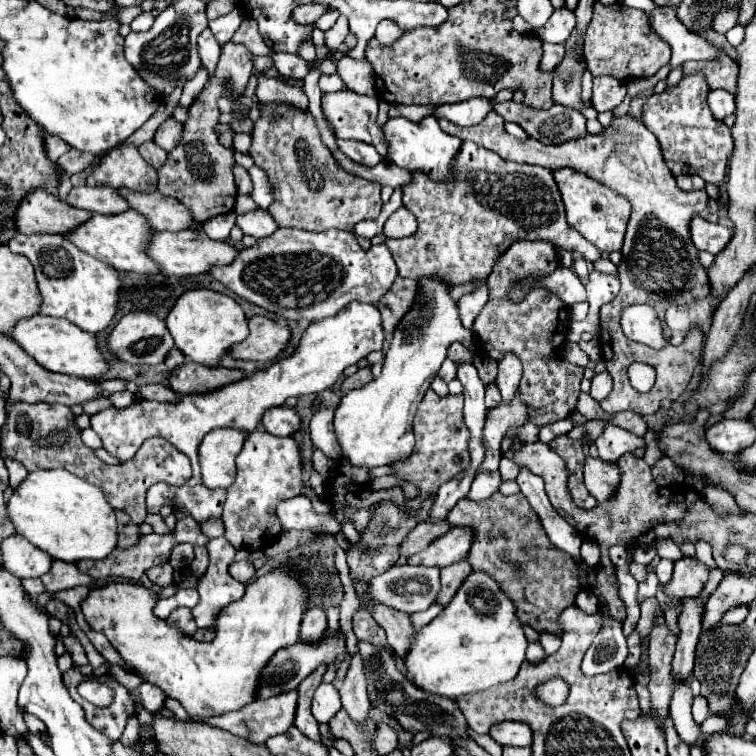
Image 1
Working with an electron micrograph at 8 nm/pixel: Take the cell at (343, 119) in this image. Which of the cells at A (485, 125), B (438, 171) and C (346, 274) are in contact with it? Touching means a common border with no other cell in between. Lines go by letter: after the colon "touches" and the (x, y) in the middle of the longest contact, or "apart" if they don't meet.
A: apart
B: touches (384, 141)
C: apart

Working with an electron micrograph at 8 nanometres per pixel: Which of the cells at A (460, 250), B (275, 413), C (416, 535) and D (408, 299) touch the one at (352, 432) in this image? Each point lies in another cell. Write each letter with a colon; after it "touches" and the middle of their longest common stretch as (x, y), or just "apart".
A: touches (436, 279)
B: apart
C: apart
D: touches (407, 311)

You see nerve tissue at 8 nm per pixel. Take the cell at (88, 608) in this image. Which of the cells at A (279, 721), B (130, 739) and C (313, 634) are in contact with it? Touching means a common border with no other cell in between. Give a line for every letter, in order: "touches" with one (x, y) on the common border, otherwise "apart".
A: touches (232, 711)
B: apart
C: touches (300, 623)

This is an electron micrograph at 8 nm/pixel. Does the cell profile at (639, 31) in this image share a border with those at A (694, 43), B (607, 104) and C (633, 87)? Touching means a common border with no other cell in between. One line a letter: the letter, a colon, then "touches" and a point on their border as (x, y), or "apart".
A: touches (658, 36)
B: touches (611, 76)
C: touches (646, 77)

